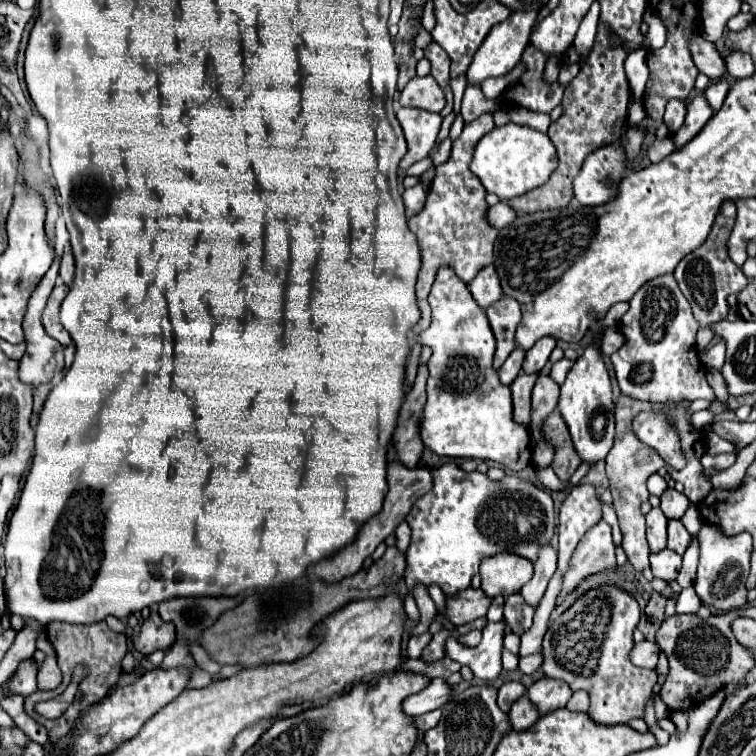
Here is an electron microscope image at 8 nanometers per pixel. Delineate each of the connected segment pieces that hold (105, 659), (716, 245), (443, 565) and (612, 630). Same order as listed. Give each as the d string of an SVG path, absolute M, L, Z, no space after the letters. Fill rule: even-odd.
M99 621L99 623L93 623L93 625L69 625L69 623L49 623L47 629L47 639L51 641L55 653L57 653L57 665L61 669L62 682L53 691L36 691L30 696L25 698L25 711L33 717L37 722L43 723L47 733L49 733L49 739L51 741L59 741L61 737L65 737L71 727L77 723L79 715L83 711L87 711L87 707L99 703L111 685L117 683L119 675L121 675L121 659L125 657L127 653L127 639L123 633L115 633L107 627L105 621ZM75 667L83 667L85 669L85 679L79 683L79 689L77 689L77 695L73 699L73 703L69 705L69 709L59 717L59 719L46 719L35 712L35 705L39 702L46 701L59 696L68 687L73 677L73 671Z
M725 201L725 205L721 207L721 211L713 223L713 229L711 229L707 241L699 249L695 249L687 257L683 257L681 263L675 267L675 273L673 273L677 277L677 283L681 285L681 293L685 293L687 301L691 303L693 315L701 323L701 327L707 327L711 323L725 319L727 311L729 311L727 295L739 293L747 285L747 277L729 259L729 253L727 253L727 239L731 235L733 225L735 225L735 217L737 217L735 203Z
M453 461L445 463L433 469L433 489L425 493L405 517L413 531L411 545L407 549L405 583L409 589L415 589L417 585L429 589L431 585L437 585L447 597L455 597L471 585L471 579L477 575L479 563L485 557L497 553L515 553L535 563L539 549L549 545L551 537L555 535L555 515L555 503L547 501L547 491L531 481L523 481L513 475L505 475L501 481L491 481L485 473L467 473Z
M601 585L585 591L559 619L549 625L545 633L545 645L549 651L543 651L541 669L547 677L569 683L573 691L589 691L589 715L597 723L617 725L629 723L631 719L643 719L645 715L645 707L657 683L657 673L641 669L629 661L633 631L637 629L639 617L639 603L631 593L617 585Z

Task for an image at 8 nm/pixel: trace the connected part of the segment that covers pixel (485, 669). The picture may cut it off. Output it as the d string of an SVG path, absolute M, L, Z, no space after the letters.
M505 619L497 623L487 623L483 629L483 639L477 647L463 647L459 645L457 637L449 637L445 643L447 657L459 661L461 665L469 665L477 679L493 681L501 673L501 651L503 639L507 633Z

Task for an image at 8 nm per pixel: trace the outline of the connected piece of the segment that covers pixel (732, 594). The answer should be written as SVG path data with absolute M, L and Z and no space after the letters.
M705 523L701 531L697 533L699 545L701 545L701 557L699 557L699 569L695 579L695 591L703 605L731 611L741 609L747 605L747 575L749 575L749 555L751 555L751 535L739 533L735 537L727 537L721 533L717 525Z

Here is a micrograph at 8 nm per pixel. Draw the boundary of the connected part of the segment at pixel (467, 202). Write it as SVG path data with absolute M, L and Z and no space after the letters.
M485 113L477 117L473 123L465 125L461 137L453 141L451 157L443 165L435 167L435 179L427 193L425 207L409 219L409 229L417 235L421 247L417 299L427 299L435 275L441 267L451 267L461 281L469 283L485 265L493 263L493 243L499 231L491 227L487 221L487 211L489 211L489 205L485 201L487 189L481 185L477 177L473 177L469 169L475 145L493 127L495 127L493 113Z

